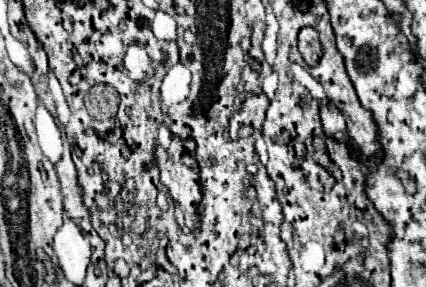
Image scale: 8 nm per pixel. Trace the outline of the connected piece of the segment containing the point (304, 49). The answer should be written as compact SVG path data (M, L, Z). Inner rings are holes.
M303 28L299 32L299 52L309 66L315 66L319 62L321 44L319 44L319 36L313 28Z

